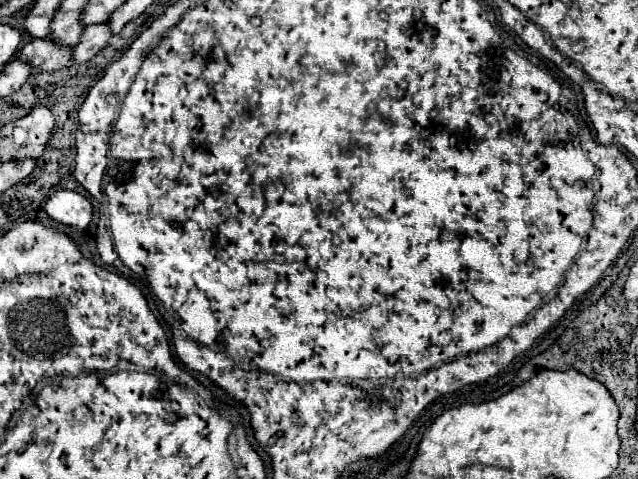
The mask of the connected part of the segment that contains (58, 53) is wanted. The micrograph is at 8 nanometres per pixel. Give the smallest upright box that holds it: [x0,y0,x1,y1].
[17,38,71,72]

